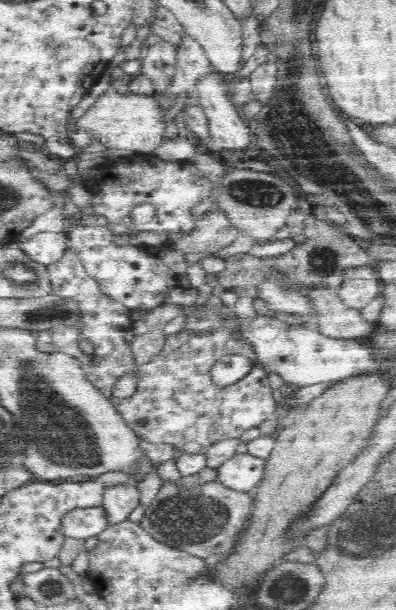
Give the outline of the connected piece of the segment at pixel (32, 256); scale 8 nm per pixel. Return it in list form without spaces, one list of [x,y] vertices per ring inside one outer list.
[[[66,231],[39,232],[28,238],[26,242],[19,242],[19,247],[28,255],[28,265],[32,262],[49,265],[62,258],[68,248],[66,238]]]

